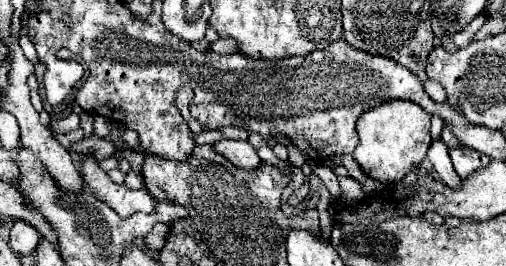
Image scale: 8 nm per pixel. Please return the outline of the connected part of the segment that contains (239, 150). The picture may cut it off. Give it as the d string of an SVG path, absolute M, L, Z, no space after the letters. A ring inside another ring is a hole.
M220 140L220 142L214 142L212 148L214 148L214 152L224 156L238 168L252 170L252 168L256 168L256 164L260 164L260 158L258 158L254 146L250 146L244 140Z

